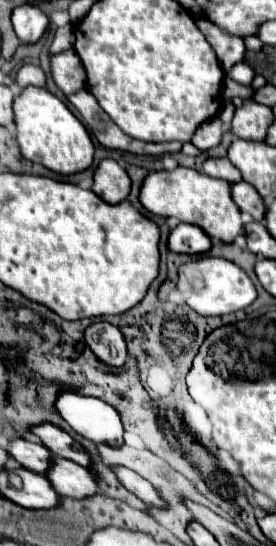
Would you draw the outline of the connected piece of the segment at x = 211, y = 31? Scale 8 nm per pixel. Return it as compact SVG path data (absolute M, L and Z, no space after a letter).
M195 17L195 22L200 25L208 43L214 47L216 57L218 57L224 71L228 71L230 65L242 61L242 53L246 51L246 47L244 47L244 41L238 35L226 33L224 29L220 29L218 25L214 25L212 21L204 17Z

